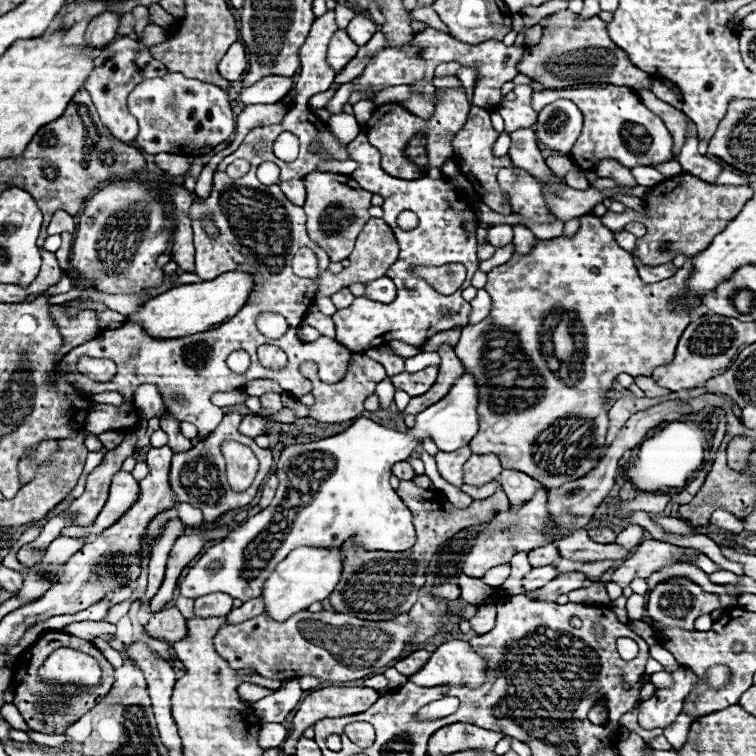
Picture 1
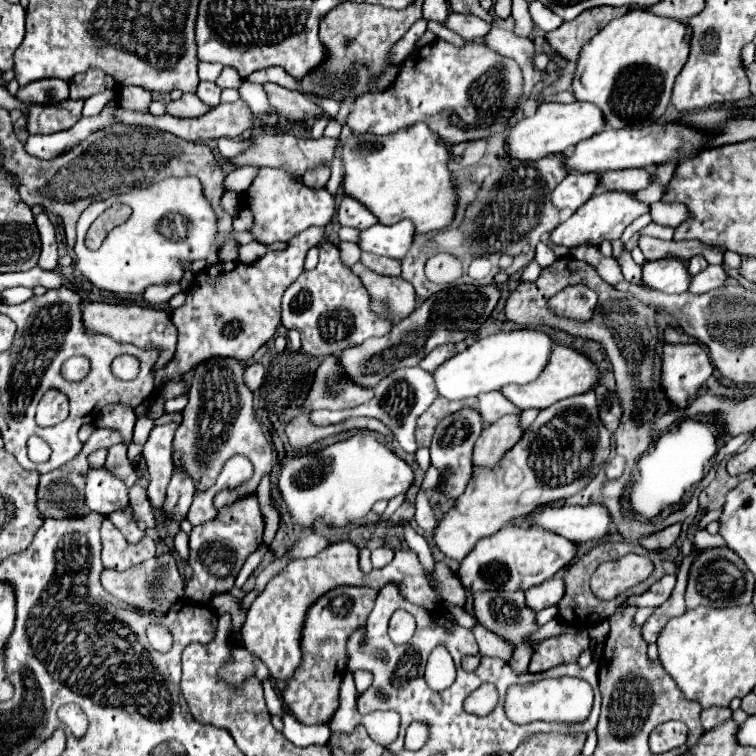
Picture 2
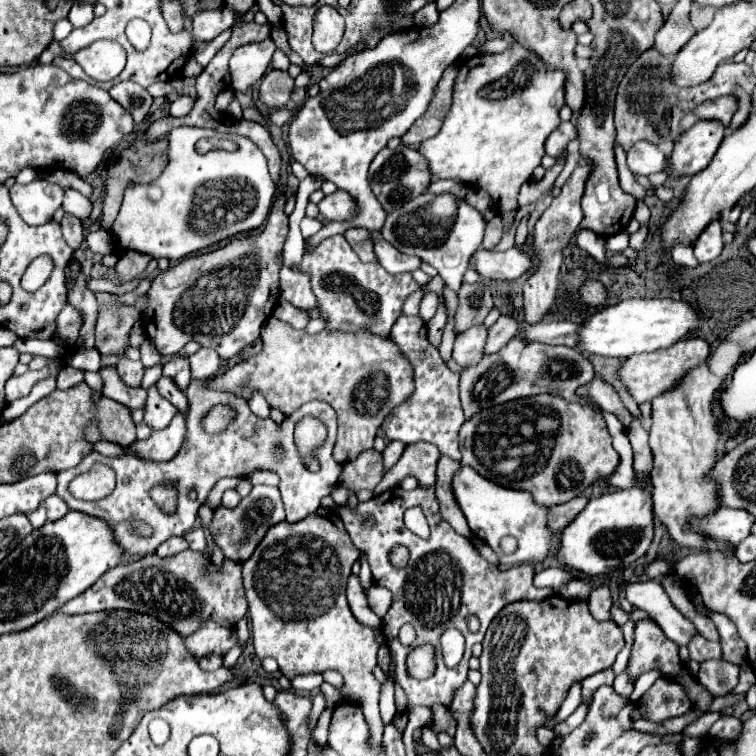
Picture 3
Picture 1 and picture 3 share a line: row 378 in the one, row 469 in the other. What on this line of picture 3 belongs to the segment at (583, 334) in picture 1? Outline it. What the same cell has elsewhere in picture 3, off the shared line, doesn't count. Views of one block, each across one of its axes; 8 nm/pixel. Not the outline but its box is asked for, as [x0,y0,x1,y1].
[460,394,620,506]

